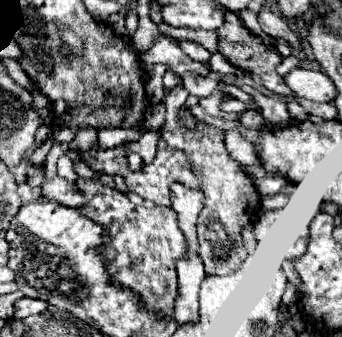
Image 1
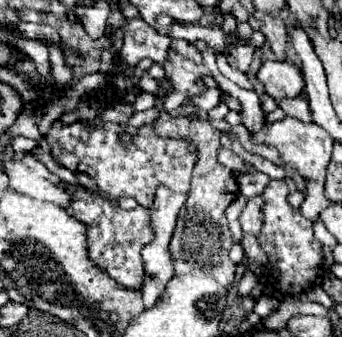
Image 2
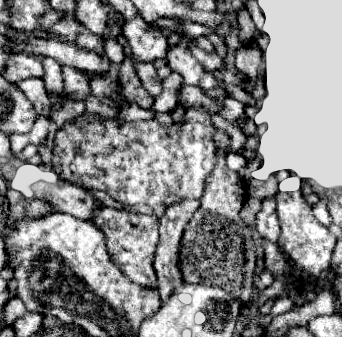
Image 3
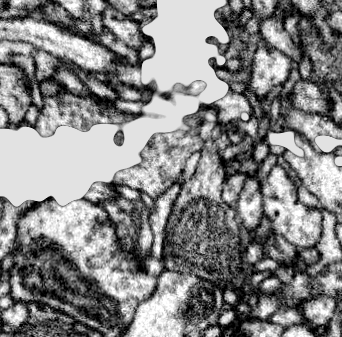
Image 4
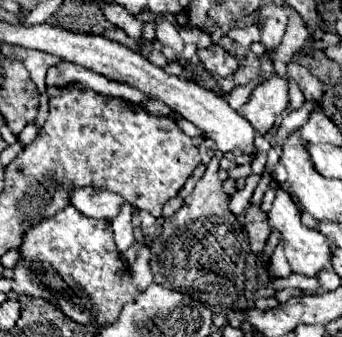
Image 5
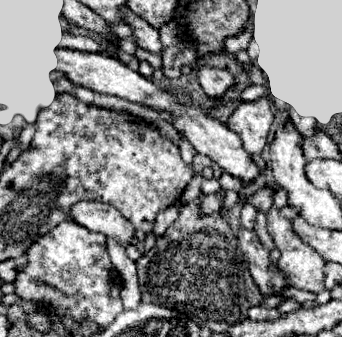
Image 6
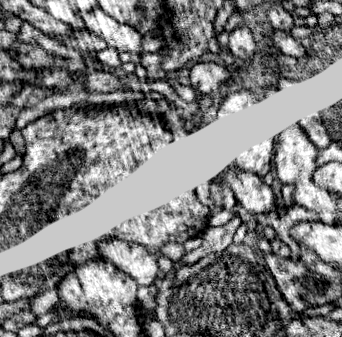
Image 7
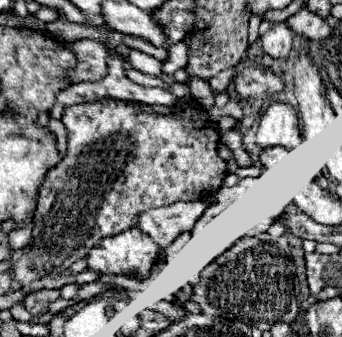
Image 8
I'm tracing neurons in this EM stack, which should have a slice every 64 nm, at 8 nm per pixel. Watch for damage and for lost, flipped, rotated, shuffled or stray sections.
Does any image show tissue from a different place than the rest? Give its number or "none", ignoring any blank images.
none

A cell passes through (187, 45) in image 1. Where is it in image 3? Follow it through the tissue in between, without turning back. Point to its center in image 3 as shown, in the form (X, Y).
(211, 61)

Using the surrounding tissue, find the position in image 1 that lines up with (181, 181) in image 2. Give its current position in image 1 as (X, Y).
(196, 188)

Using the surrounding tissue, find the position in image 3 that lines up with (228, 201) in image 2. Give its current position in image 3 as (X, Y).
(241, 202)

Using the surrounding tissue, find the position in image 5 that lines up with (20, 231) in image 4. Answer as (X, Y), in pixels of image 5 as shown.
(15, 236)

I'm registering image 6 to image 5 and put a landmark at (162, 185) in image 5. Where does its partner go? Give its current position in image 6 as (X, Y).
(153, 197)

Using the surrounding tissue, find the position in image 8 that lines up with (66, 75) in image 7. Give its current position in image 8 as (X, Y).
(104, 68)

